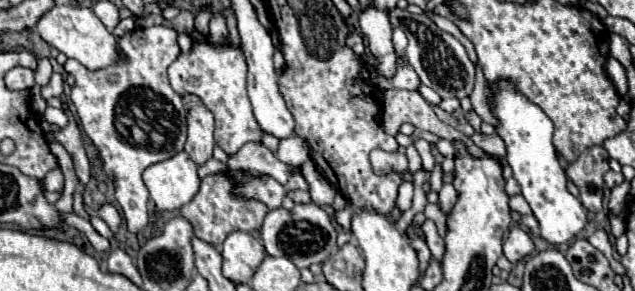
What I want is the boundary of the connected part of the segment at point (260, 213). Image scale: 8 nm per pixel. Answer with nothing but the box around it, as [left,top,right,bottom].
[180,172,268,250]

